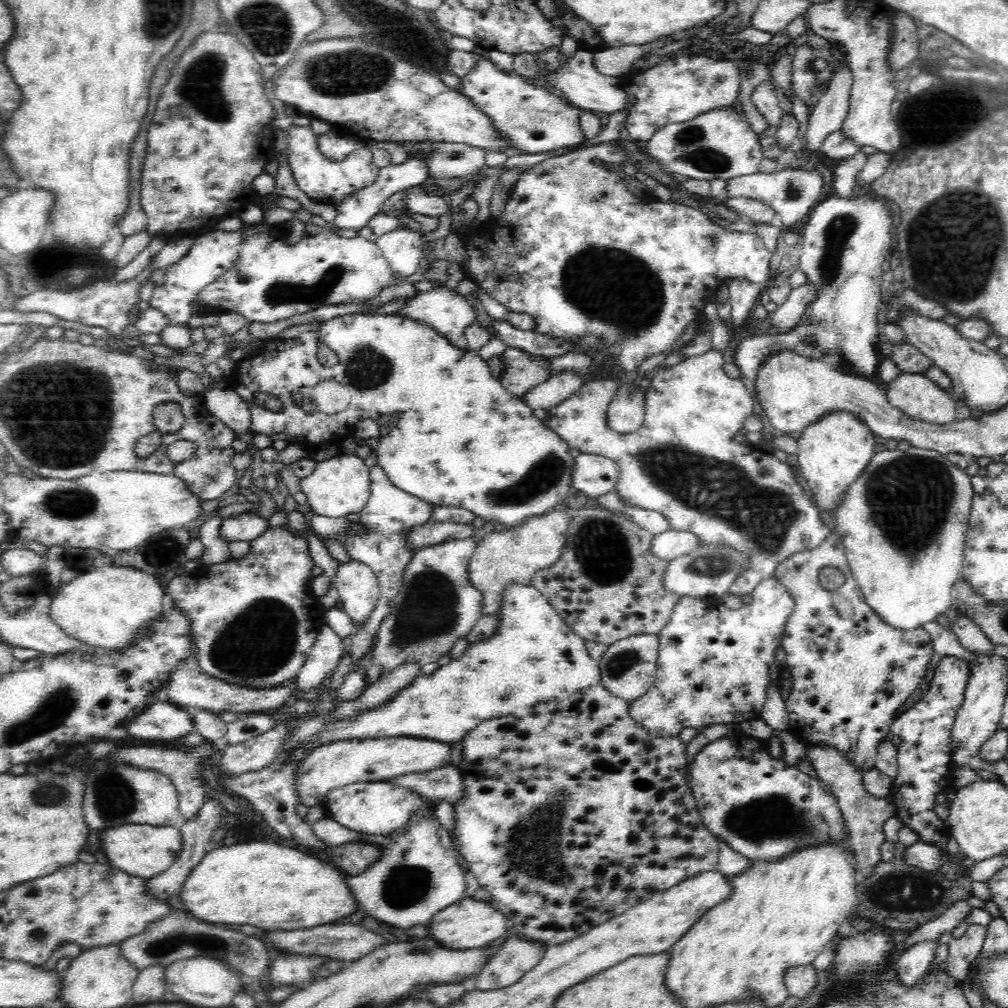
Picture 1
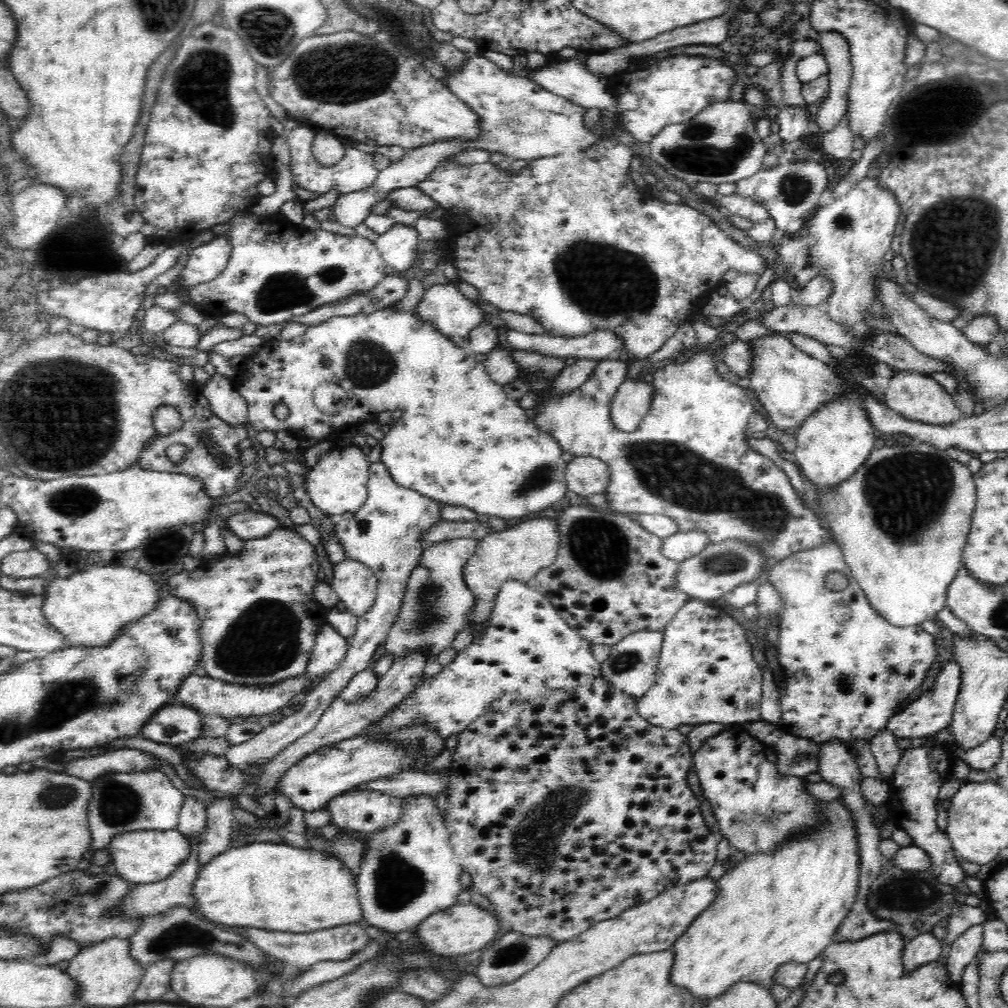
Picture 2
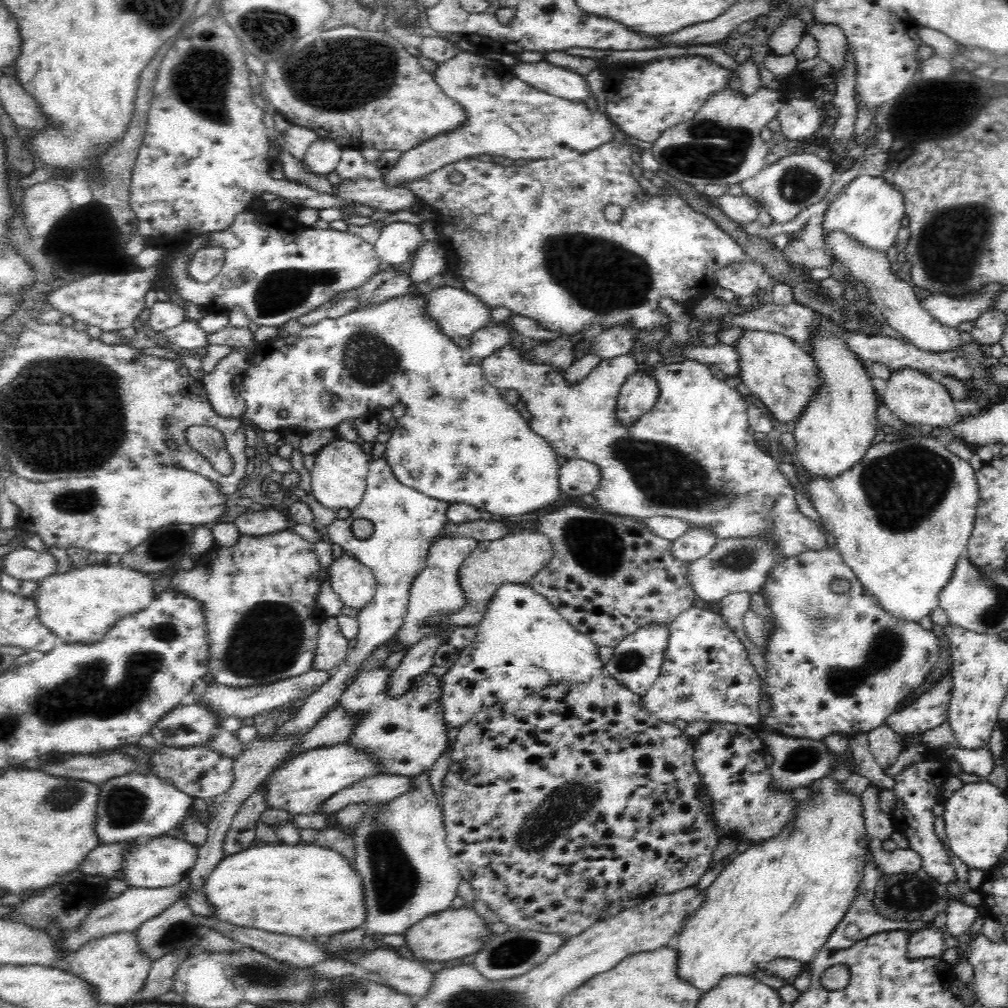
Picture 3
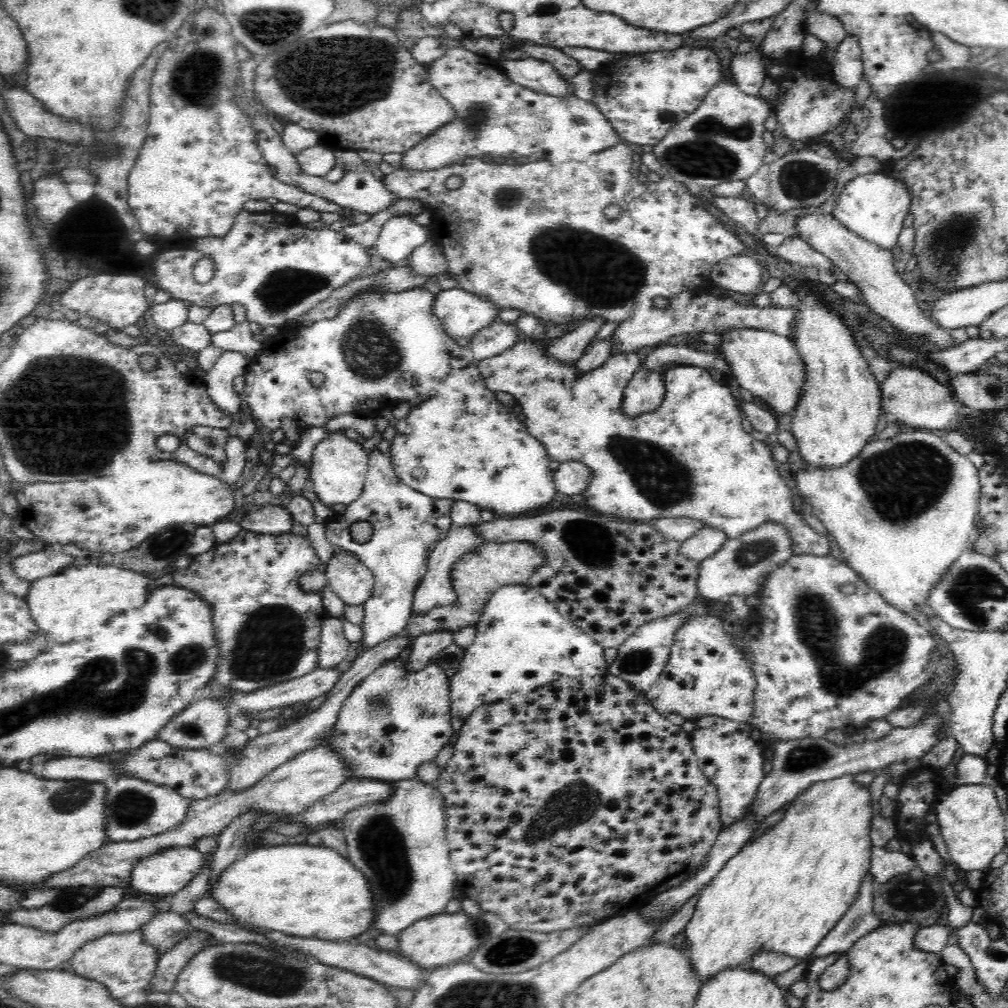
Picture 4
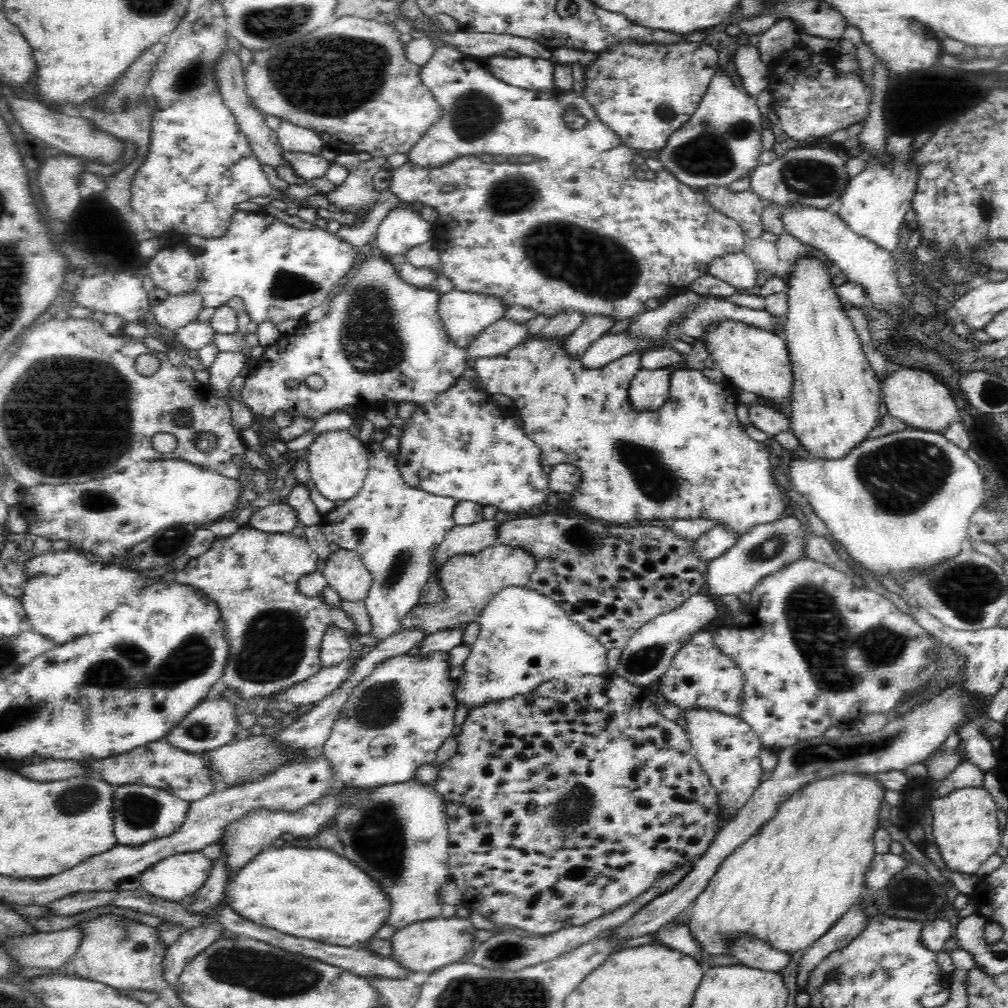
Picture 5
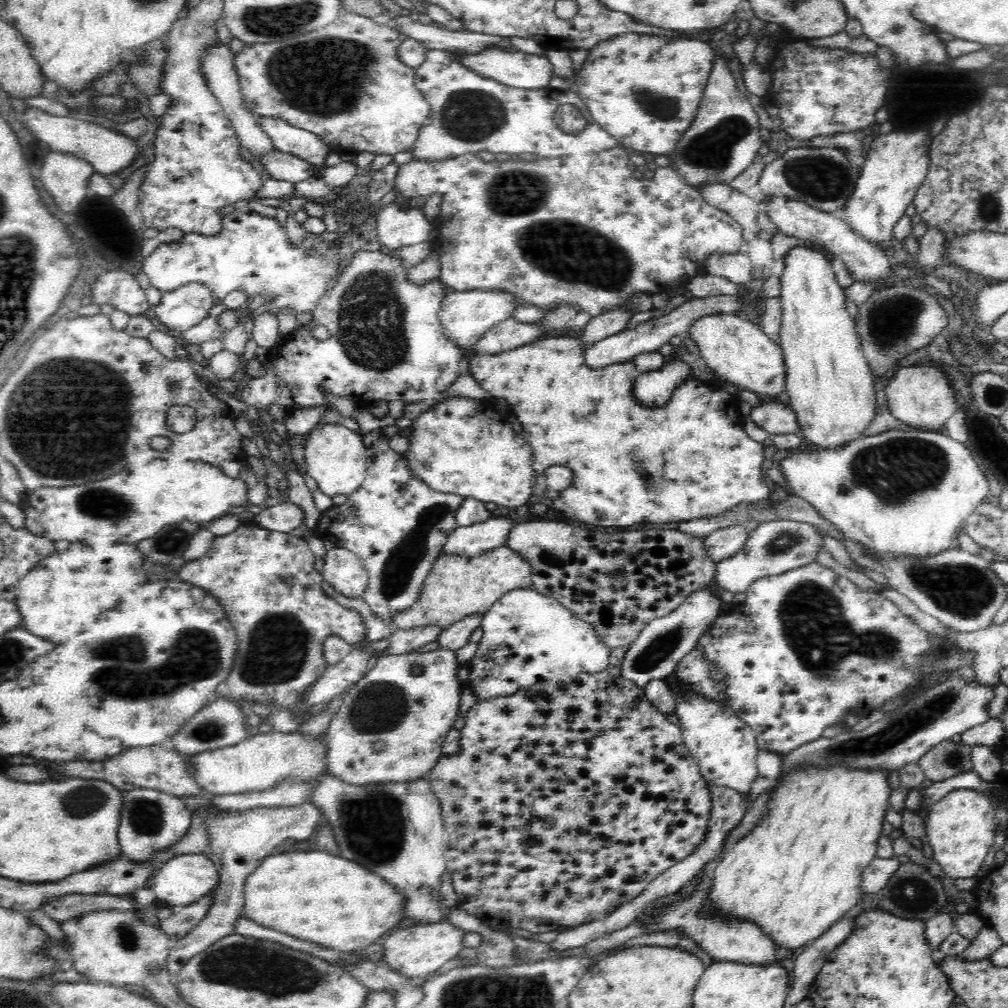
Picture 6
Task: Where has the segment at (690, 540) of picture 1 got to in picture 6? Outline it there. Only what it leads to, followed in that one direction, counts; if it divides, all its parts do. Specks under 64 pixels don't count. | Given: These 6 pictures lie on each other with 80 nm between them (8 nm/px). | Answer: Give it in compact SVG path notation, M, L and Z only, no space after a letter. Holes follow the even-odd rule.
M747 525L730 526L716 530L704 537L706 554L714 561L721 561L738 551L744 546L747 536L750 536L751 527Z

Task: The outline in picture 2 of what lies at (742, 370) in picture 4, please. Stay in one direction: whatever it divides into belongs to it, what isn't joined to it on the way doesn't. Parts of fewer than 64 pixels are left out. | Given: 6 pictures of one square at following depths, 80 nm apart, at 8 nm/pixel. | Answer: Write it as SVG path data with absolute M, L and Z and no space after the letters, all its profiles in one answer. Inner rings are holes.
M764 335L750 341L752 364L749 386L756 392L760 404L766 409L770 422L777 429L797 429L823 405L836 397L852 395L852 385L842 381L832 367L798 349L787 337Z

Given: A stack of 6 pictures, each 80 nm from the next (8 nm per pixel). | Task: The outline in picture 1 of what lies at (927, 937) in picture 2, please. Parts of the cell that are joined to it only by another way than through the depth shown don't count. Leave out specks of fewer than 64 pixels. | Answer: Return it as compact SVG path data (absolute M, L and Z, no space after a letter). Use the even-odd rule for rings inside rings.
M925 941L904 950L901 954L895 965L895 971L904 986L908 988L914 986L929 970L930 963L936 956L934 943L934 941Z

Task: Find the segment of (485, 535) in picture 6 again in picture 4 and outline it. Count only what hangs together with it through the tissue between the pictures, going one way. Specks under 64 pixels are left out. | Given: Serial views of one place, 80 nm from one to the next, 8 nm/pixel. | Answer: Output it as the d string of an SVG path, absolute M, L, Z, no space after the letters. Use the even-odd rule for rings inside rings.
M453 526L446 538L436 543L434 550L430 553L427 562L427 573L422 578L421 582L416 587L414 593L411 618L414 616L422 616L429 610L438 606L448 606L448 604L457 604L456 591L452 588L452 579L450 579L450 572L454 568L454 564L465 554L471 553L474 549L477 549L482 544L486 543L482 537L478 537L478 533L474 531L473 526Z

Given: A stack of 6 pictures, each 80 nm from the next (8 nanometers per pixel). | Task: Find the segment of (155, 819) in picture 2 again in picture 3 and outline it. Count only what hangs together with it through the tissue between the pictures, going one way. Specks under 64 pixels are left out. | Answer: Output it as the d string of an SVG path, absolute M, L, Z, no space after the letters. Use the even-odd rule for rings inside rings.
M154 773L115 776L97 785L99 797L95 831L100 845L166 835L176 830L183 818L192 810L193 798L190 795Z

